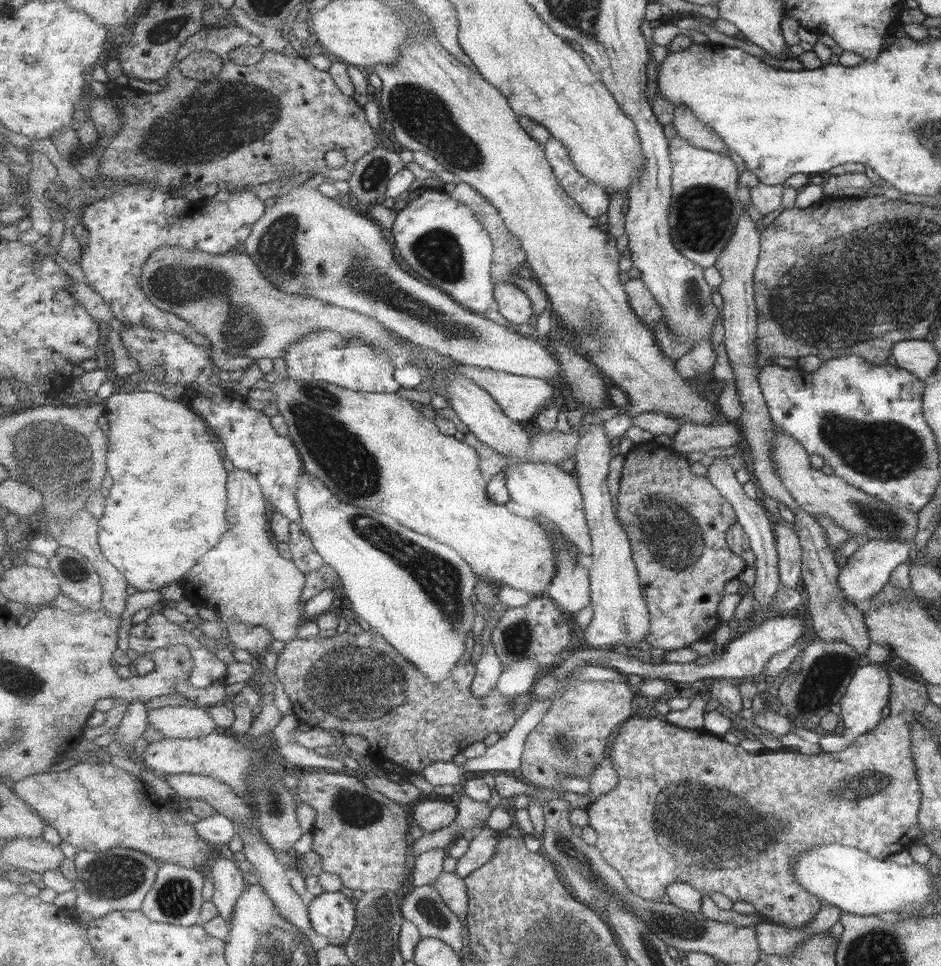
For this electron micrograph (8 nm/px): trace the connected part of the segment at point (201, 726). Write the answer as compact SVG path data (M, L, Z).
M156 703L149 710L150 726L160 730L165 739L193 739L204 737L217 730L217 723L203 706Z

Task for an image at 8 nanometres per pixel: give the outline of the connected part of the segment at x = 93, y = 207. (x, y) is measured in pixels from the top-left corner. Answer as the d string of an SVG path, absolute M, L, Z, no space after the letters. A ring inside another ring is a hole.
M122 183L123 188L115 195L105 195L95 203L84 206L81 212L81 223L89 232L87 249L81 254L81 267L86 275L87 282L99 293L99 295L111 306L115 318L124 325L147 326L157 332L179 332L185 338L189 338L193 344L201 347L212 347L213 344L205 335L197 332L192 325L179 316L164 312L153 301L149 300L140 285L143 264L145 264L153 251L163 247L179 247L183 249L197 249L211 254L225 254L233 251L235 246L245 244L253 227L268 211L267 204L257 196L254 188L236 187L231 191L227 201L215 201L214 199L189 200L182 195L173 195L172 190L165 192L159 188L153 188L147 184Z

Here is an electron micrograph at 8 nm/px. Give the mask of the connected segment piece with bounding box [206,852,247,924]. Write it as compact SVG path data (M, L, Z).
M214 854L213 862L209 866L207 875L211 877L214 886L212 901L217 905L220 915L231 924L239 899L244 895L247 887L243 871L227 858Z

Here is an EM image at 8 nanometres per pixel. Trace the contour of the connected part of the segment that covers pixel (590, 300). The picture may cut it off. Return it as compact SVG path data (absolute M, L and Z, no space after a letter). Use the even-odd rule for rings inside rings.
M421 27L418 31L415 31L412 35L408 36L408 39L400 46L399 56L396 58L395 66L385 66L385 64L378 64L375 67L375 72L378 76L383 78L383 96L379 107L382 109L383 117L389 121L393 128L394 138L405 149L410 151L420 150L426 152L435 160L439 162L441 168L445 168L451 171L458 179L458 182L463 182L472 185L476 188L485 198L492 201L492 204L500 212L500 216L504 219L509 230L521 241L522 247L528 254L528 264L537 278L537 282L544 289L547 295L547 301L549 302L550 310L553 310L566 325L568 330L573 331L578 336L578 340L582 344L585 350L585 354L588 352L588 359L599 368L605 377L608 377L621 388L623 392L629 397L628 408L633 415L640 413L659 413L667 415L675 420L679 420L682 423L697 423L700 425L711 425L713 418L715 418L715 410L711 407L711 401L703 399L703 396L699 393L699 390L695 387L696 378L682 378L681 374L675 370L675 364L677 361L673 359L667 359L664 356L657 343L657 337L653 330L647 328L647 326L641 323L635 311L631 305L629 305L628 295L626 293L626 285L621 284L621 270L619 269L619 262L621 262L621 256L619 250L617 250L617 239L610 236L609 231L601 230L601 223L603 219L595 219L583 212L583 208L580 204L577 204L576 200L573 200L568 192L564 189L564 185L560 183L560 180L556 177L556 173L553 170L552 164L547 160L545 148L540 142L537 142L522 126L518 114L512 109L512 106L508 102L508 98L504 96L504 92L501 92L500 88L497 88L494 84L491 84L480 71L473 70L467 64L463 64L456 56L453 56L445 47L441 44L441 41L436 37L433 29L429 27Z

